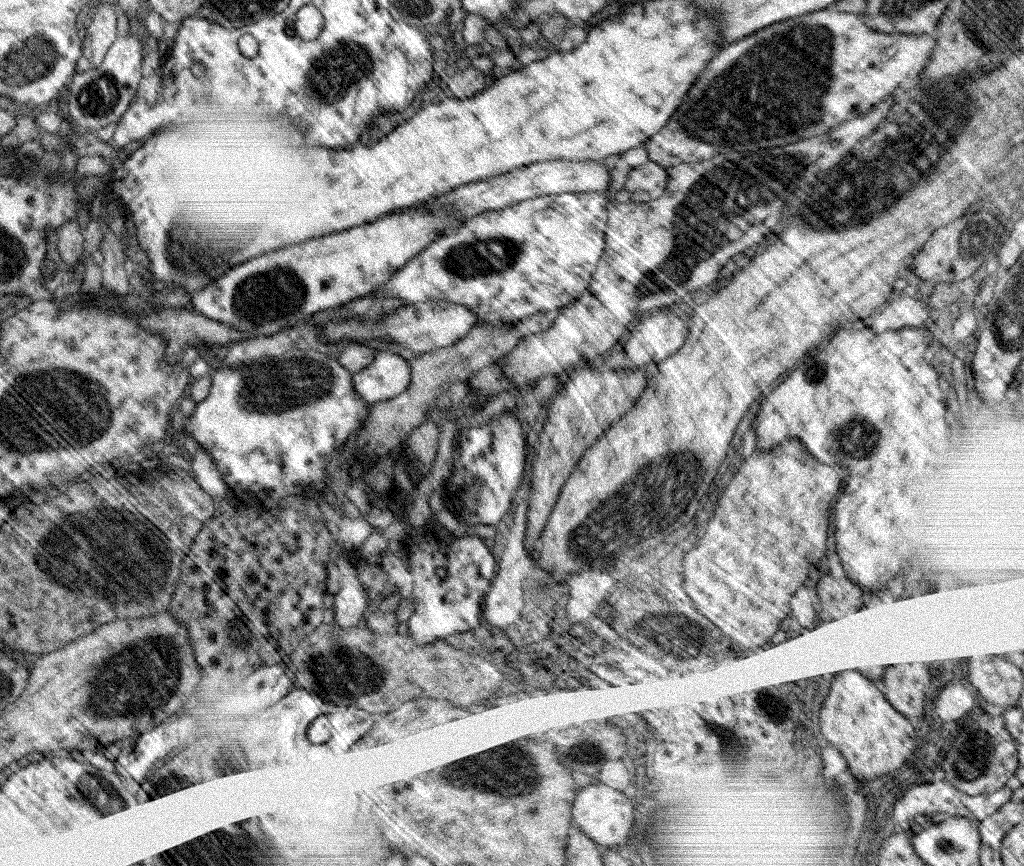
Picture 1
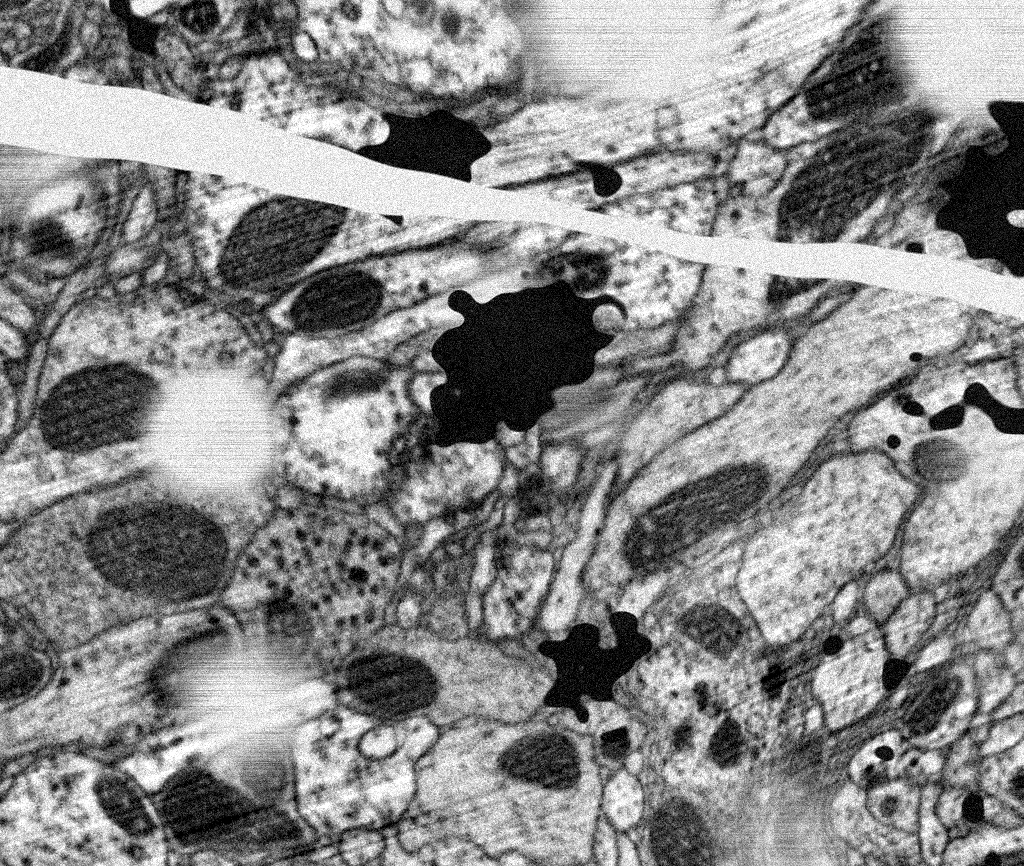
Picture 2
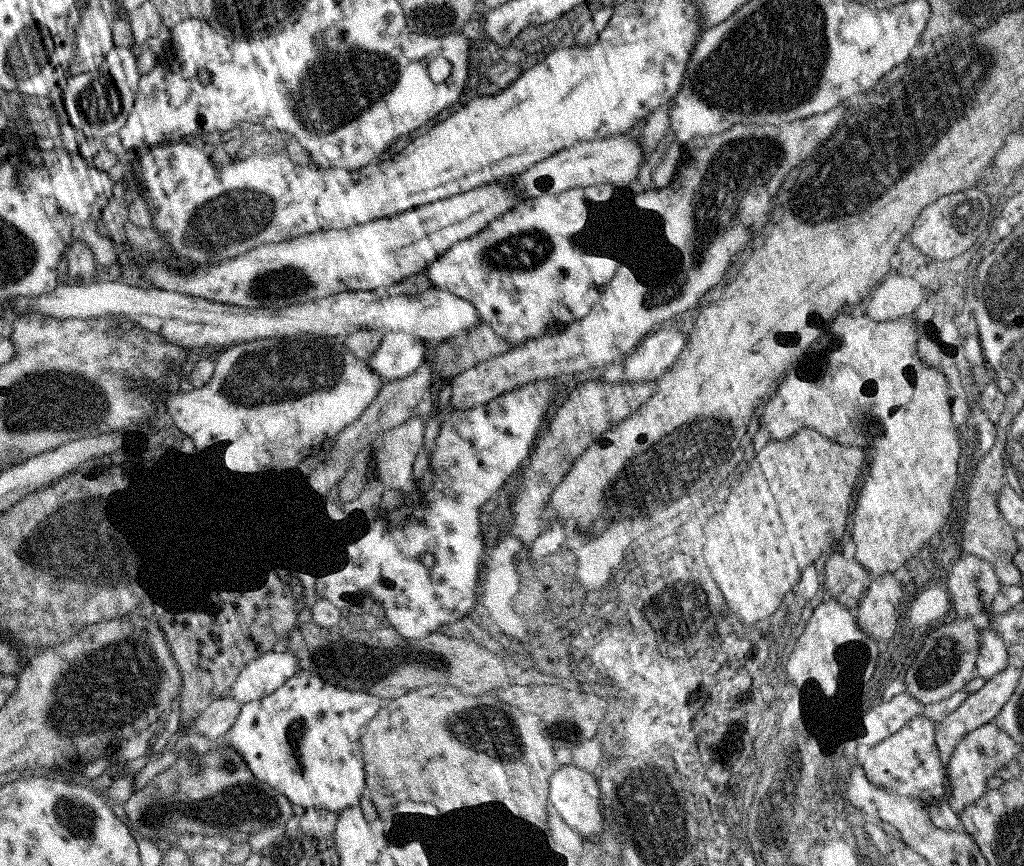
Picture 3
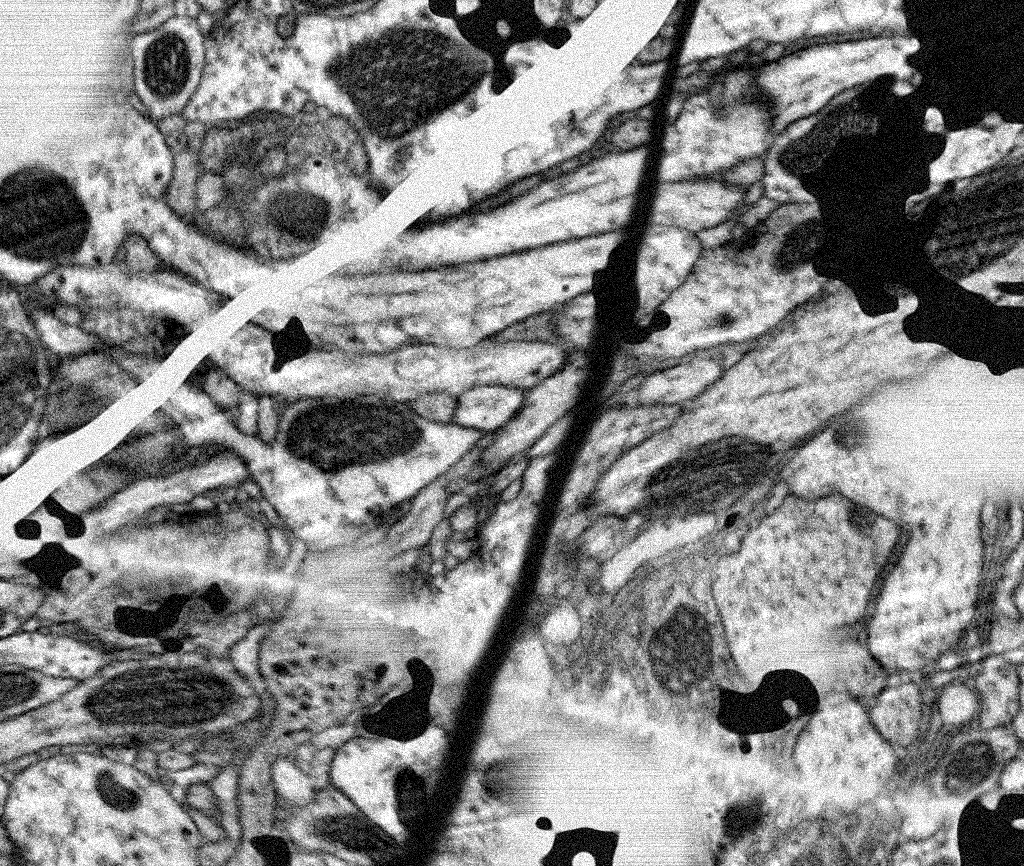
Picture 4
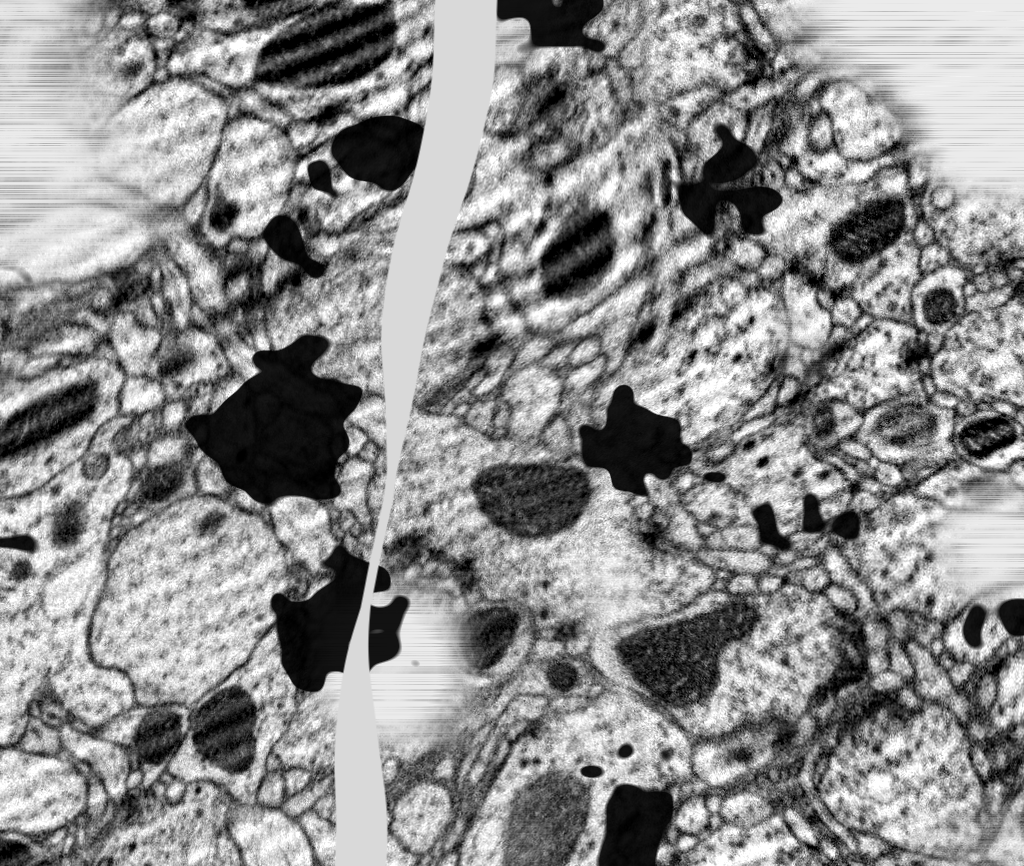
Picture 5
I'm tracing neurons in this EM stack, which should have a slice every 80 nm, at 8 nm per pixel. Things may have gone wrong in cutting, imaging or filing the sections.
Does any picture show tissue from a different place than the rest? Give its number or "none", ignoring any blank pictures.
5

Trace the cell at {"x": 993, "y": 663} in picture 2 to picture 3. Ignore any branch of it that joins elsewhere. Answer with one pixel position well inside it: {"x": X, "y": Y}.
{"x": 993, "y": 658}

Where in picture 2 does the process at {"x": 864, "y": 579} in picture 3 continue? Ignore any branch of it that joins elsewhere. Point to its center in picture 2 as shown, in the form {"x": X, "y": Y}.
{"x": 884, "y": 594}

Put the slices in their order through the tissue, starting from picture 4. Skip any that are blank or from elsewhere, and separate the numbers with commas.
4, 3, 1, 2

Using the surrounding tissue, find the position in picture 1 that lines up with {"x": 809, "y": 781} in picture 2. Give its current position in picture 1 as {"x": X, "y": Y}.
{"x": 844, "y": 815}

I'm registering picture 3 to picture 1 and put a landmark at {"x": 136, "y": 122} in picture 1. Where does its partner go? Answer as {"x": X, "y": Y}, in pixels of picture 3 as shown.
{"x": 139, "y": 124}

